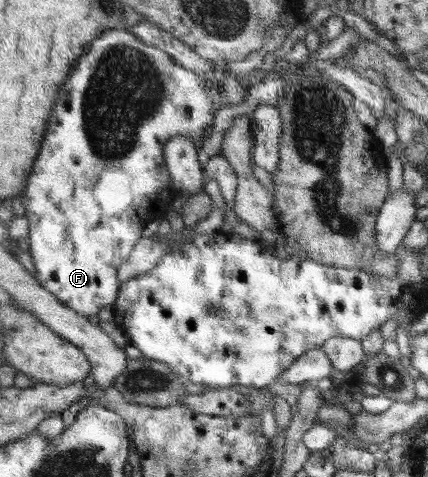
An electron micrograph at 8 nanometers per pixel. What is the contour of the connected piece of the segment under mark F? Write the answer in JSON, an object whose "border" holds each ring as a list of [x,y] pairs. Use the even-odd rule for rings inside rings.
{"border":[[[116,28],[115,30],[107,30],[101,33],[99,39],[95,39],[89,43],[89,49],[77,61],[75,67],[71,67],[71,75],[69,81],[65,81],[65,99],[61,99],[61,103],[57,103],[57,119],[53,119],[51,123],[52,134],[49,139],[45,139],[45,151],[39,151],[37,161],[37,171],[33,171],[33,183],[27,183],[27,187],[23,189],[23,193],[19,195],[17,201],[18,211],[28,219],[27,236],[29,237],[29,249],[31,261],[36,267],[36,279],[46,289],[53,293],[65,304],[65,307],[73,309],[82,316],[96,315],[103,307],[113,306],[117,295],[121,290],[121,283],[117,278],[117,269],[124,265],[129,255],[135,247],[136,241],[142,237],[143,228],[149,220],[159,220],[165,218],[165,214],[173,201],[177,197],[182,197],[180,192],[171,178],[167,175],[164,164],[163,147],[173,137],[181,135],[185,139],[189,139],[191,143],[203,140],[209,127],[214,124],[215,114],[222,107],[230,106],[231,104],[239,104],[245,99],[254,80],[241,84],[241,79],[233,75],[212,76],[206,77],[196,74],[194,71],[185,69],[181,64],[178,64],[171,55],[167,52],[153,46],[149,46],[141,41],[135,34],[128,29]]]}

